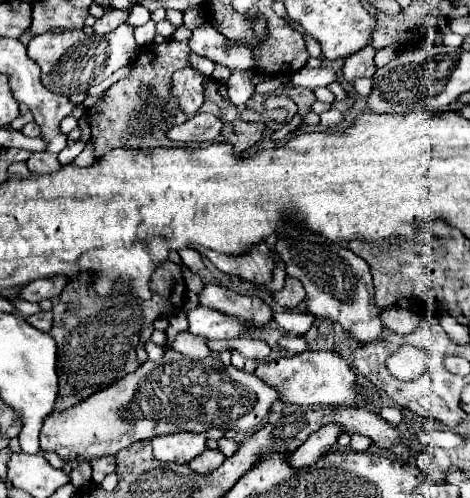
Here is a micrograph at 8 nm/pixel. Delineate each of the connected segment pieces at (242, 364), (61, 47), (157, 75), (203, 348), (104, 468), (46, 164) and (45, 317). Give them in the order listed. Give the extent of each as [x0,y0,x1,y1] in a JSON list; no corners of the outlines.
[[232,352,368,406],[28,24,138,96],[88,40,192,160],[172,330,210,360],[90,456,116,482],[26,152,60,174],[26,312,52,332]]

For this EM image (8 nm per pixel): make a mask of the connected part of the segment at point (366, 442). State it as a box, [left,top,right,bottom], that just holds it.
[350,434,372,452]

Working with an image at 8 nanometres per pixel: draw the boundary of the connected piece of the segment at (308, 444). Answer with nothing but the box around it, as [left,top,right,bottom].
[290,424,344,468]

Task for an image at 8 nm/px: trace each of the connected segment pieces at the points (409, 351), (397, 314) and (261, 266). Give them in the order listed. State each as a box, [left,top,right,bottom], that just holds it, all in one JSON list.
[[386,345,427,380],[382,308,420,336],[202,242,274,284]]

